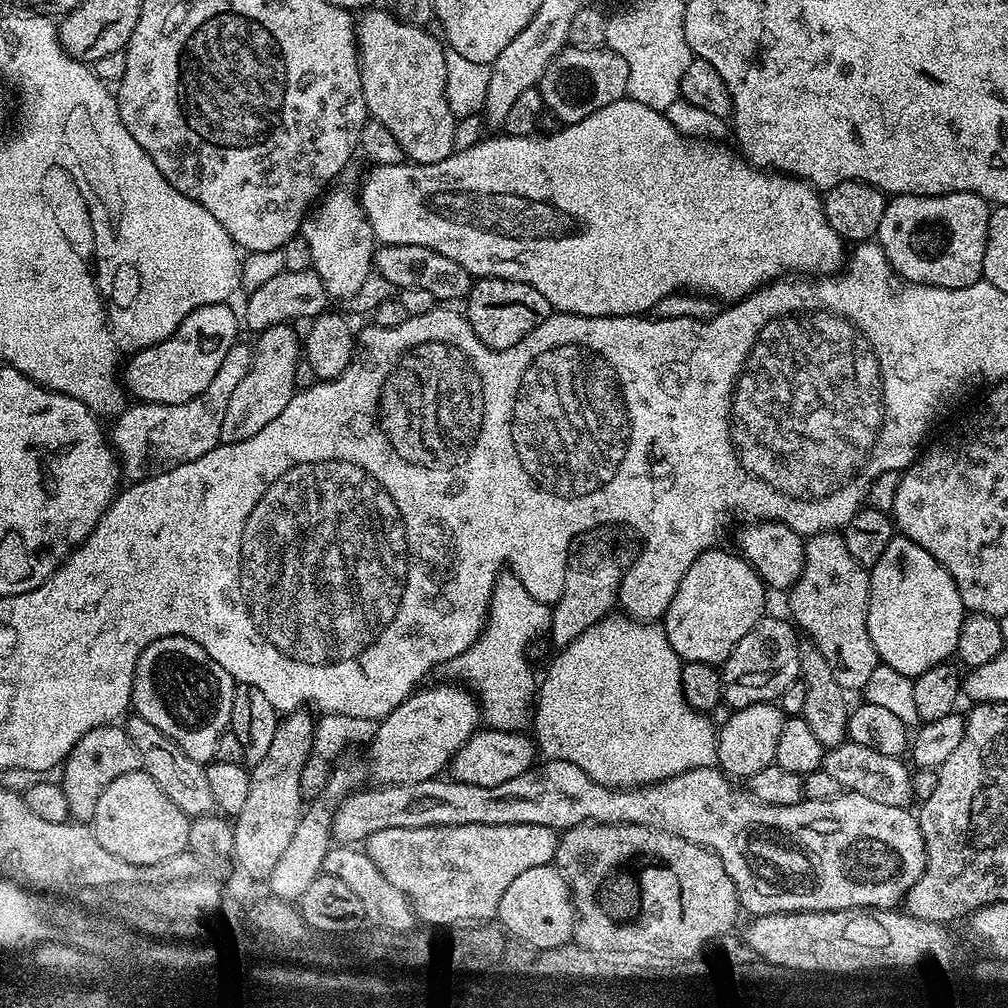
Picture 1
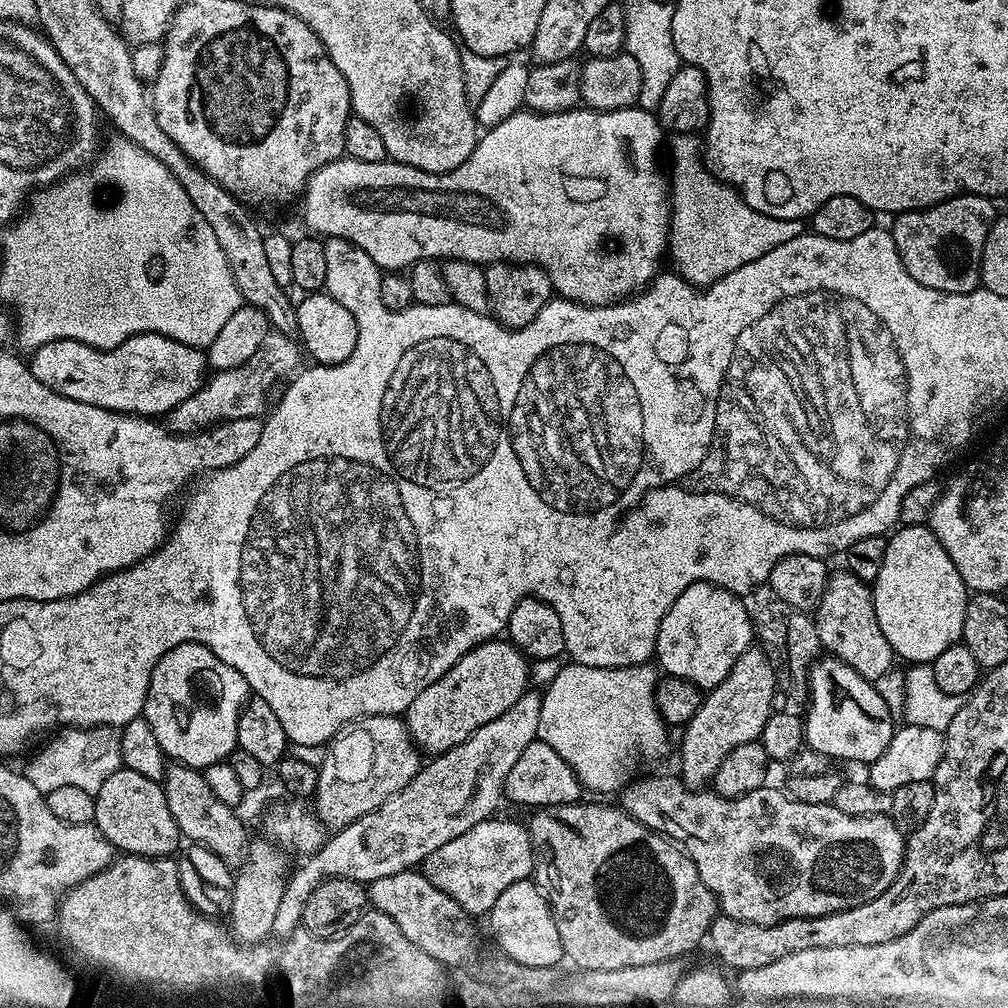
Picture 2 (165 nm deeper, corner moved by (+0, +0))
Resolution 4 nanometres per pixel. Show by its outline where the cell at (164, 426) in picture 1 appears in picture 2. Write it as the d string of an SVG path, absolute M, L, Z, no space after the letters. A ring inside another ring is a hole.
M273 330L269 331L262 346L258 346L254 358L230 370L213 371L200 385L200 389L190 394L190 398L186 398L186 402L171 408L166 414L168 431L181 436L191 436L193 432L203 432L205 428L211 428L213 424L225 420L251 420L259 417L259 412L265 411L264 399L268 396L268 387L275 380L283 381L291 377L301 367L300 356L302 357L302 348L295 339L284 337Z

